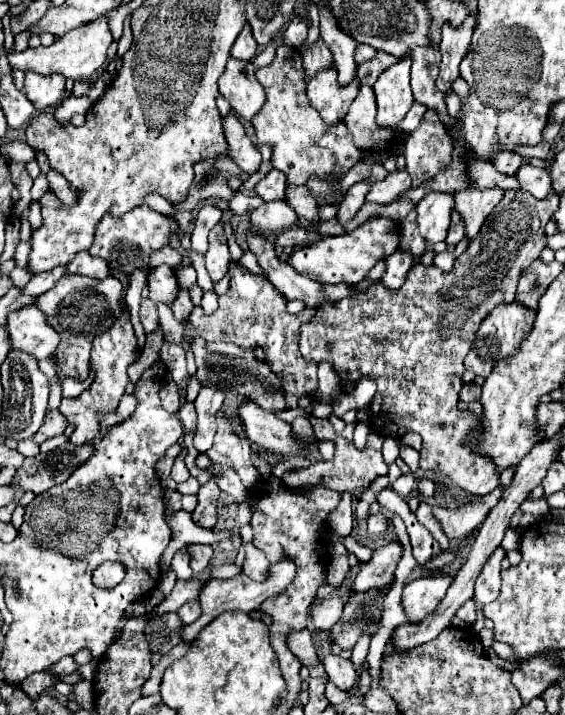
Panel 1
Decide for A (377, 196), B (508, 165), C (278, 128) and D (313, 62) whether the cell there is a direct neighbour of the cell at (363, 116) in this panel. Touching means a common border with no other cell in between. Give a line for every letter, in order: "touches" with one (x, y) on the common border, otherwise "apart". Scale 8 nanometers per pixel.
A: apart
B: apart
C: touches (351, 137)
D: apart

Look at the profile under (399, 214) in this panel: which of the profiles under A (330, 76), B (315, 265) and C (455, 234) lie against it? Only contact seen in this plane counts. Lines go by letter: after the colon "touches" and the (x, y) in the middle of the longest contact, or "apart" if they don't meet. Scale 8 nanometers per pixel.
A: apart
B: touches (370, 217)
C: apart

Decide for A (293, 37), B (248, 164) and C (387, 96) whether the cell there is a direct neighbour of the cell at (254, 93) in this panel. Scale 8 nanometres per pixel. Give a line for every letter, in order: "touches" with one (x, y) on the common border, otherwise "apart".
A: apart
B: touches (237, 116)
C: apart

